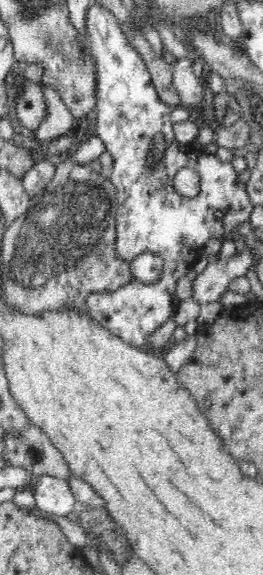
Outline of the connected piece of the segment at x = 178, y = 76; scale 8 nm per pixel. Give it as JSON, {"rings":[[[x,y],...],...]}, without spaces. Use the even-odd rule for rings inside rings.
{"rings":[[[191,57],[169,62],[173,85],[181,97],[182,104],[185,105],[201,104],[201,102],[205,104],[205,97],[209,94],[205,82],[201,82],[201,79],[193,73],[191,65],[193,62]]]}

